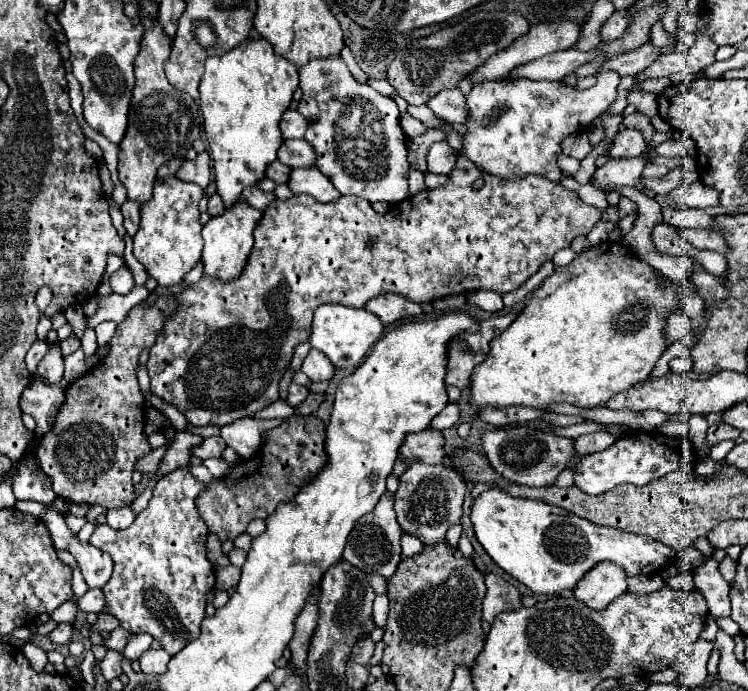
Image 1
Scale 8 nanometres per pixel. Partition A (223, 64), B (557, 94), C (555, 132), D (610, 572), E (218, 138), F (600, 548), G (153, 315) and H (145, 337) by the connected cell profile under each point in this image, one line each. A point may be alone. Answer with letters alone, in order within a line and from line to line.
A E
B C
D
F
G H

